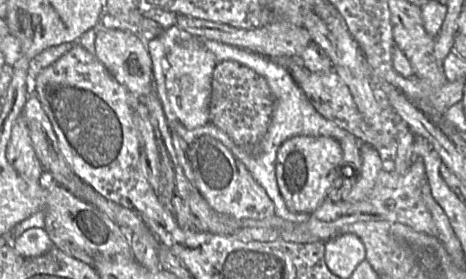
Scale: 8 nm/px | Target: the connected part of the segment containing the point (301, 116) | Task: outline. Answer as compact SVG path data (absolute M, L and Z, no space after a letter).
M215 40L203 41L205 47L210 50L214 56L216 62L222 62L226 60L236 61L244 66L247 66L264 77L268 83L268 86L274 96L274 110L271 117L270 124L267 132L262 137L256 150L259 151L258 155L250 155L250 153L244 152L241 148L237 147L234 142L217 128L212 123L206 123L204 126L194 128L191 130L186 129L181 123L176 122L176 117L169 115L167 118L168 125L173 135L178 135L183 140L190 144L196 138L200 136L211 136L221 141L226 147L228 147L232 153L241 160L247 167L253 178L265 189L267 195L274 203L274 214L282 219L288 220L294 223L306 222L310 219L311 215L307 213L293 213L289 211L285 205L285 202L280 194L277 181L276 181L276 158L279 147L287 139L298 136L326 136L332 137L339 142L346 136L352 135L348 131L340 128L335 122L322 116L314 107L312 102L306 96L301 87L296 83L291 73L282 65L278 64L276 60L265 57L261 54L242 49L230 44L222 43Z

